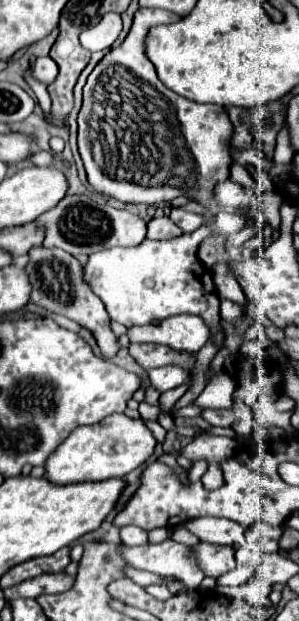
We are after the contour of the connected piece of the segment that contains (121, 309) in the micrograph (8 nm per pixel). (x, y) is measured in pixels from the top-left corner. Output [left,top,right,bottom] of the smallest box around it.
[84,212,232,415]

